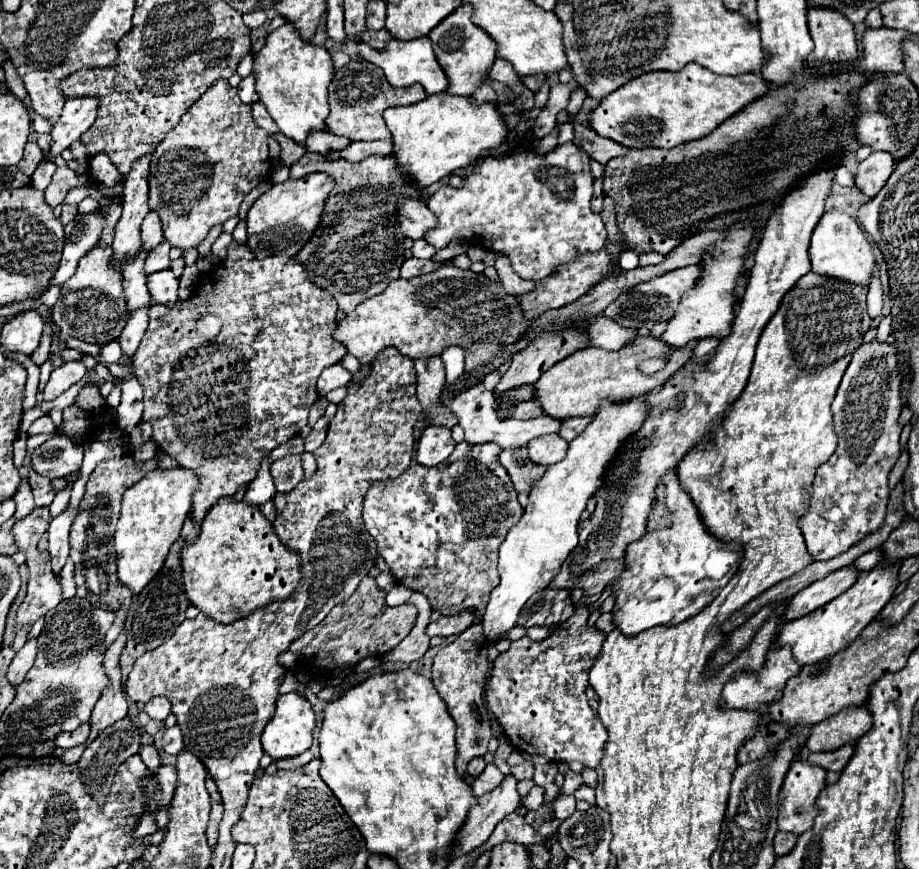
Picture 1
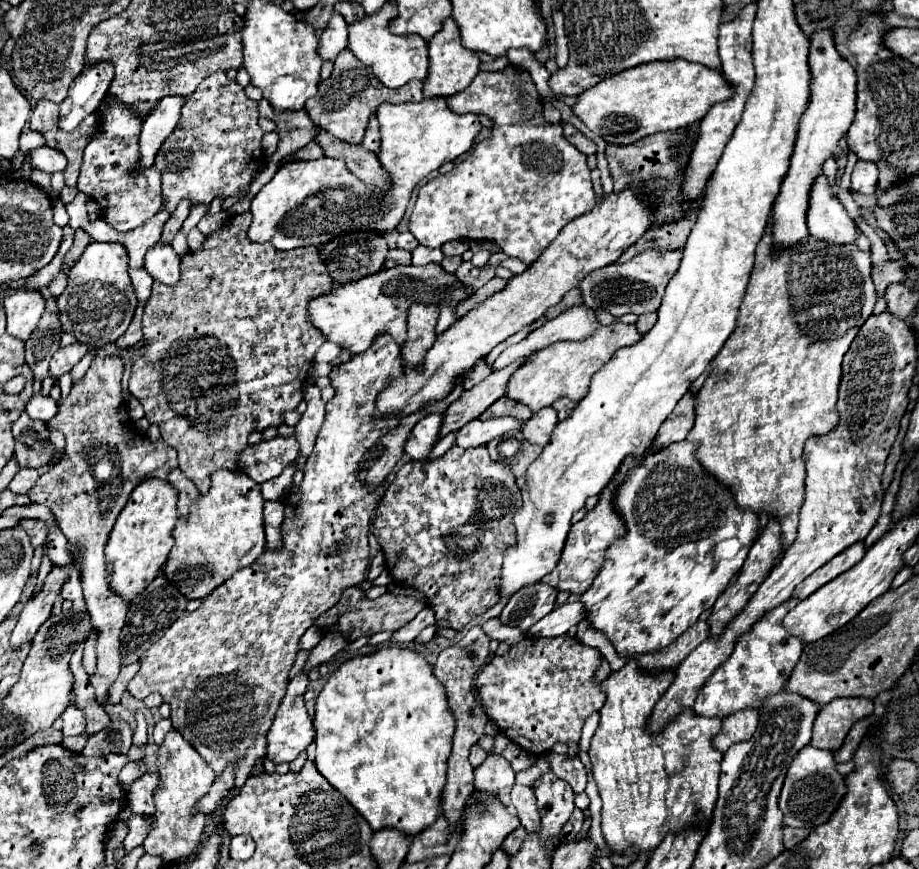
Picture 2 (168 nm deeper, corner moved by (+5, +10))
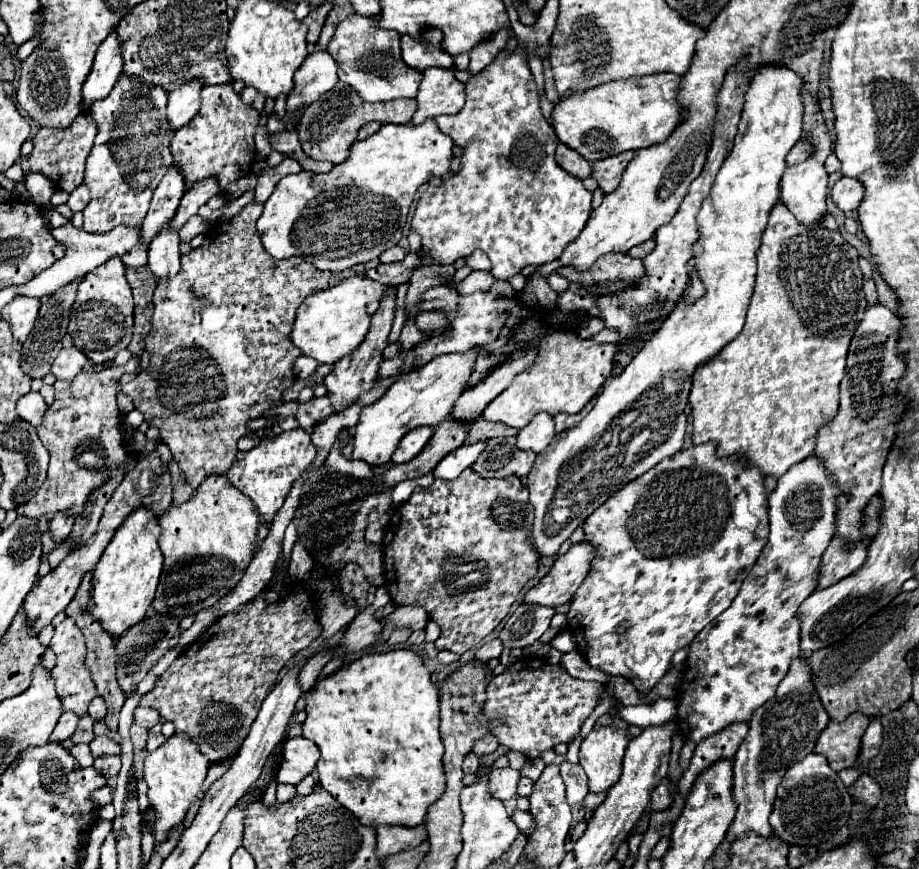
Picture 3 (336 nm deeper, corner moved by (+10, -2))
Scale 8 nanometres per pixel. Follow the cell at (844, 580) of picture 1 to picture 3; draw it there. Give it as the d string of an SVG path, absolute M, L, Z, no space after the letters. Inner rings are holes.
M834 538L822 556L816 590L828 588L840 582L842 578L850 576L864 564L864 560L866 560L866 546L848 544L848 542L840 542L838 538Z

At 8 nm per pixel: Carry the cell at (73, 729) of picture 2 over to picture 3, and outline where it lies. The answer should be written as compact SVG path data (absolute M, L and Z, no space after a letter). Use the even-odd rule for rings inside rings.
M66 618L62 624L56 626L56 632L54 632L54 638L50 642L50 648L56 652L58 660L56 660L56 666L52 670L52 678L56 682L56 694L58 696L66 696L66 710L74 710L76 714L80 714L80 724L76 728L76 744L78 742L92 742L94 738L94 732L92 732L92 724L94 720L88 716L88 712L84 708L80 708L84 704L84 700L80 698L94 698L96 696L96 686L90 678L90 672L86 670L84 666L84 656L86 656L86 646L84 646L84 636L80 632L80 628L76 626L76 622L72 618Z

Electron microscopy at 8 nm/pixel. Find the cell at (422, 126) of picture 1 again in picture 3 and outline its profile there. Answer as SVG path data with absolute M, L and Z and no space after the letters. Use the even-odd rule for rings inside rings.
M432 118L420 126L384 124L366 140L356 140L350 148L350 158L342 164L336 164L328 174L314 174L304 170L284 176L276 184L272 196L266 200L264 210L256 222L256 232L260 234L264 250L276 260L302 256L318 270L330 270L334 274L378 258L384 250L398 244L416 190L432 176L442 178L450 174L454 160L452 150L452 138L448 138Z

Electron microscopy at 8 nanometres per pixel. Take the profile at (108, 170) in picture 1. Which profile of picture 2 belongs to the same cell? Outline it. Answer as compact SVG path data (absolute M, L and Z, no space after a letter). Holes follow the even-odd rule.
M113 100L107 104L109 108L101 118L101 134L85 148L77 188L99 204L101 218L109 226L119 232L127 232L145 224L163 206L161 172L153 170L153 166L145 168L143 172L137 172L141 160L137 144L143 128L141 114L123 102Z

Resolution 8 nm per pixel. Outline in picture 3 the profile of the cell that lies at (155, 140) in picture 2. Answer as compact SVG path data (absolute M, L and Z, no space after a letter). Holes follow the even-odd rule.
M192 80L168 94L166 116L172 130L182 128L186 122L192 120L192 116L196 116L200 108L200 90L202 84L198 80Z

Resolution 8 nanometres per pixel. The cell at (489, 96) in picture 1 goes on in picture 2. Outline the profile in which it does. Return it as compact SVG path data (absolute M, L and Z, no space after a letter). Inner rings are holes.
M523 68L479 72L465 92L449 96L447 104L455 114L485 114L495 122L493 132L451 172L421 186L409 232L431 248L459 238L491 240L507 256L533 264L563 226L597 204L587 156L565 142L561 124L545 122L537 88Z

